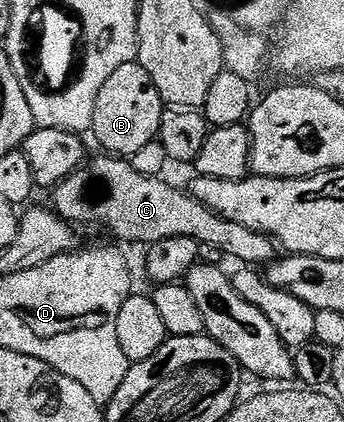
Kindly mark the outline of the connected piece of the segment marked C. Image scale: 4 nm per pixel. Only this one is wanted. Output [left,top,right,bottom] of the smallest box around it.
[52,157,276,268]

